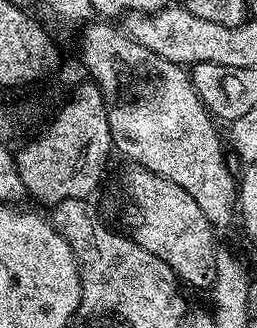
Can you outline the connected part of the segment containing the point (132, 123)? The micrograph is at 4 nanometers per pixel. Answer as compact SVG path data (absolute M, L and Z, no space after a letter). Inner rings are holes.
M92 21L83 28L84 67L92 74L89 75L91 80L100 86L104 95L115 150L133 159L131 162L135 166L144 167L150 173L158 173L158 177L166 177L166 181L174 181L174 185L182 185L182 189L186 189L186 193L198 201L198 206L202 213L206 213L213 228L230 226L237 214L238 181L234 173L232 177L224 161L224 147L216 132L217 124L198 97L191 74L181 64L166 61L166 57L158 57L158 53L131 39L119 26L111 27L108 23L111 22Z

